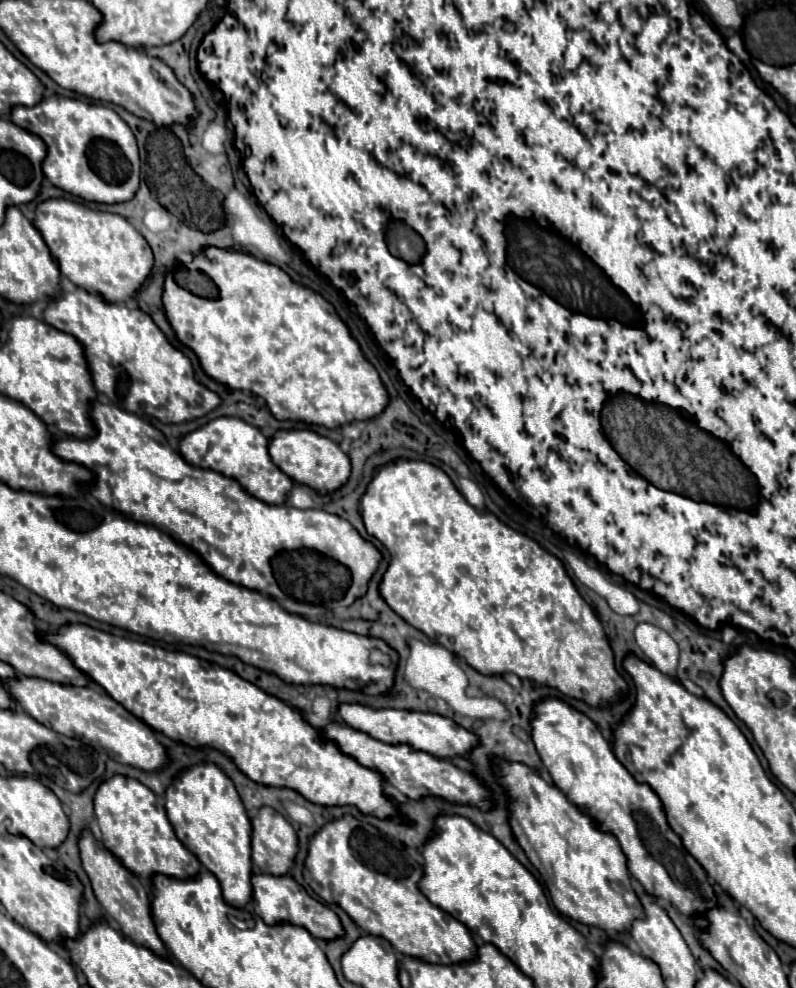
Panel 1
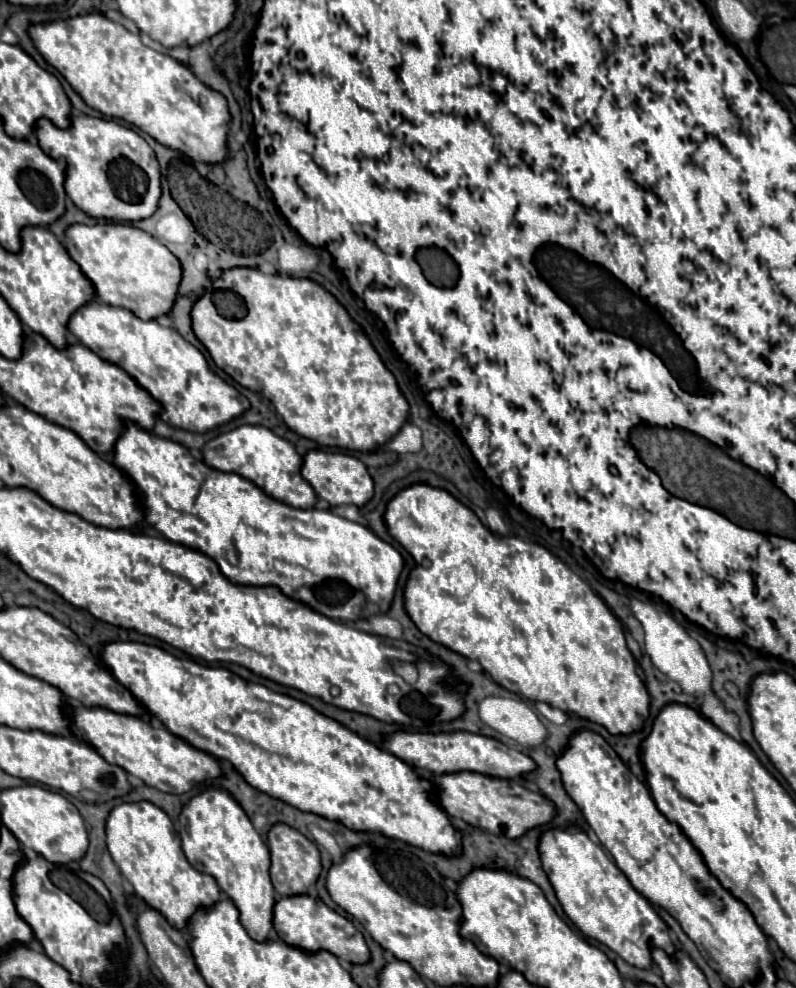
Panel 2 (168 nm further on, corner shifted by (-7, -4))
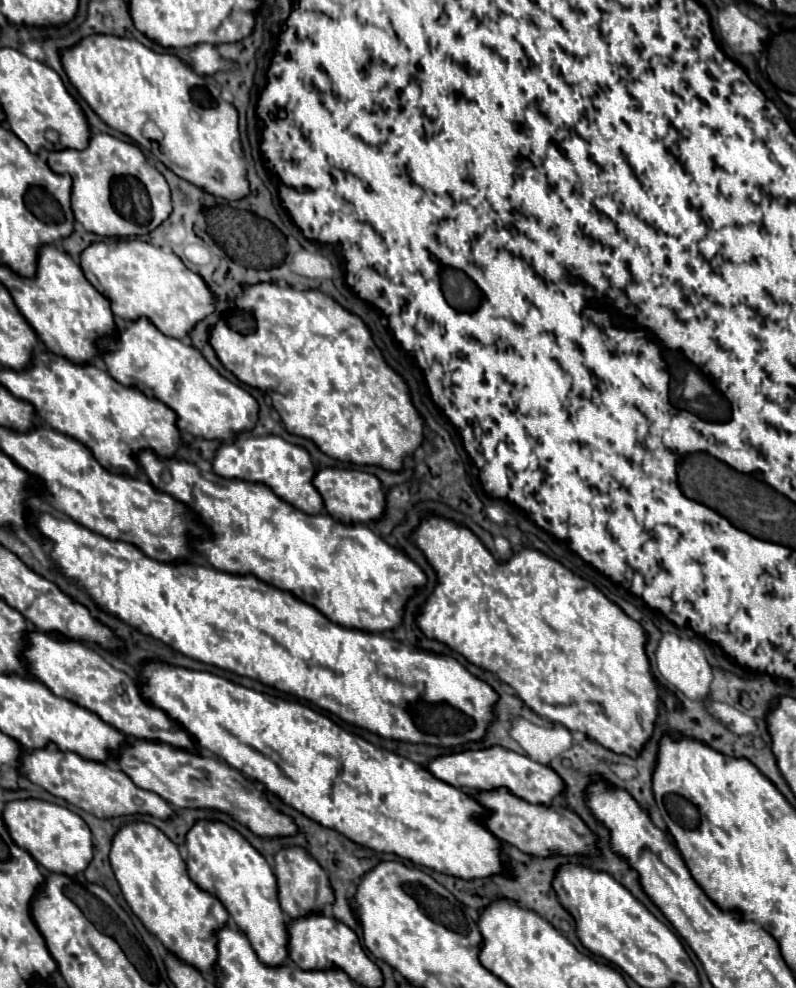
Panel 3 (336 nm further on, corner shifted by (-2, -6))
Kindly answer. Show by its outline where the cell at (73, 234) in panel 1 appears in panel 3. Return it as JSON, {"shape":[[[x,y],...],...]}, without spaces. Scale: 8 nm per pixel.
{"shape":[[[126,238],[126,240],[114,240],[114,242],[94,242],[92,246],[88,246],[84,252],[82,252],[82,270],[84,270],[84,276],[90,280],[90,284],[110,300],[110,306],[112,306],[112,312],[118,320],[124,320],[124,322],[134,322],[142,316],[150,318],[152,324],[164,332],[166,336],[172,336],[172,338],[186,338],[194,326],[204,320],[208,314],[212,314],[216,310],[216,296],[214,292],[208,288],[208,284],[192,270],[188,270],[184,266],[184,262],[168,248],[156,248],[140,238]]]}

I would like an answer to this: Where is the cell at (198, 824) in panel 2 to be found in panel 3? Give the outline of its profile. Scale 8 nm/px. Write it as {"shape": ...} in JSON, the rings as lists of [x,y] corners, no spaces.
{"shape":[[[198,822],[186,836],[186,848],[188,848],[186,864],[188,864],[188,874],[192,882],[224,904],[224,908],[228,910],[236,926],[250,940],[260,962],[266,966],[286,964],[288,962],[286,958],[286,916],[278,902],[278,886],[276,886],[276,878],[274,878],[270,864],[266,864],[266,860],[236,830],[232,830],[230,826],[222,822]]]}

